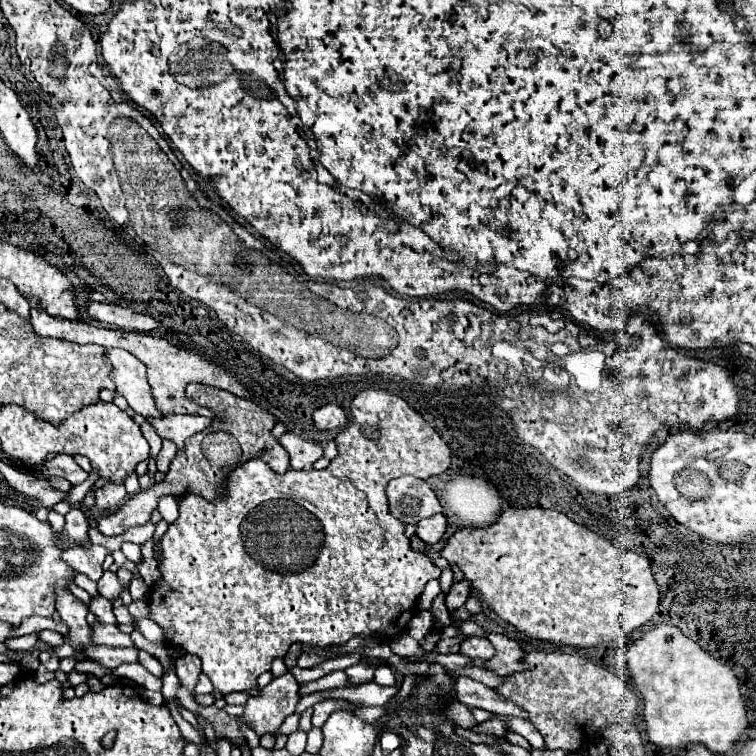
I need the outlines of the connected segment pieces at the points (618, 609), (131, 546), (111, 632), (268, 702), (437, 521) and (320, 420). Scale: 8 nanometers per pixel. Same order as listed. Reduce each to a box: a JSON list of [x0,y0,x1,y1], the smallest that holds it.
[[441,507,659,647],[121,543,141,565],[93,623,133,647],[243,671,303,735],[417,513,447,545],[313,405,347,431]]

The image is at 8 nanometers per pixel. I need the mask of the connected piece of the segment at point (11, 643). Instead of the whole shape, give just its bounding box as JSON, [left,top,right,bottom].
[5,635,37,651]

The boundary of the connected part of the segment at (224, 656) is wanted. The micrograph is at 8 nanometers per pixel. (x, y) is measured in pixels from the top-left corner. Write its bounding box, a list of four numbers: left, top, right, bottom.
[149,389,451,695]

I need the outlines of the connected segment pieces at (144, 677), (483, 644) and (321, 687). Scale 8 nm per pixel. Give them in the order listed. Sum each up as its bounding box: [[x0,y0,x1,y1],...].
[[109,661,161,691],[459,637,493,659],[305,671,349,693]]

